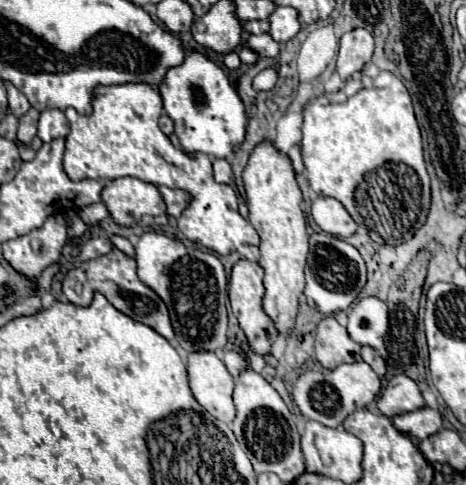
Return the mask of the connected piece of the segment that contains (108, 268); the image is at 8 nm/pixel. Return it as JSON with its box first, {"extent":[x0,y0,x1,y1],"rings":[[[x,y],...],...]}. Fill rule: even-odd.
{"extent":[63,248,175,340],"rings":[[[117,248],[113,252],[109,252],[109,254],[105,254],[105,256],[99,256],[99,258],[83,262],[79,268],[73,268],[63,280],[63,294],[75,306],[89,306],[91,304],[91,296],[95,292],[101,292],[117,310],[121,310],[123,314],[131,316],[137,322],[147,324],[149,328],[159,332],[163,338],[171,340],[175,336],[173,328],[171,328],[167,306],[163,304],[163,300],[149,286],[145,286],[137,278],[135,260],[125,256],[123,252],[119,252]]]}

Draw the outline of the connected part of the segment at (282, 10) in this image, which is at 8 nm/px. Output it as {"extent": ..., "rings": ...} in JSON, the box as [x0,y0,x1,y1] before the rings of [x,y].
{"extent":[269,6,301,42],"rings":[[[277,6],[271,16],[269,16],[269,24],[271,24],[271,38],[275,42],[287,42],[291,40],[299,30],[301,30],[301,24],[299,24],[299,18],[297,18],[297,10],[295,8],[285,8],[285,6]]]}

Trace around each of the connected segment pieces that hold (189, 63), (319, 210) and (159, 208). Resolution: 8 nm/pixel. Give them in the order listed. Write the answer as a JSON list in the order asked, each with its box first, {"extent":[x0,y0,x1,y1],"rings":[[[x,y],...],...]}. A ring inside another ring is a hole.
[{"extent":[159,52,245,158],"rings":[[[199,52],[185,56],[185,62],[171,68],[159,86],[163,108],[175,124],[181,150],[187,154],[207,154],[213,158],[229,158],[233,148],[245,140],[245,108],[229,84],[227,74]]]},{"extent":[311,196,357,238],"rings":[[[317,196],[311,204],[311,216],[313,220],[321,226],[321,230],[337,236],[337,238],[347,238],[355,234],[357,224],[349,216],[349,212],[343,208],[341,202],[335,198],[327,196]]]},{"extent":[101,178,165,226],"rings":[[[137,178],[109,180],[101,198],[109,216],[119,226],[133,226],[143,216],[165,214],[165,202],[157,186]]]}]

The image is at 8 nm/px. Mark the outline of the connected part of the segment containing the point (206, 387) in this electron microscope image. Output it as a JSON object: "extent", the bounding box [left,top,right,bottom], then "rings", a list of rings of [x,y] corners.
{"extent":[187,352,235,422],"rings":[[[193,352],[187,362],[189,386],[197,402],[217,420],[231,422],[235,418],[233,378],[215,352]]]}

